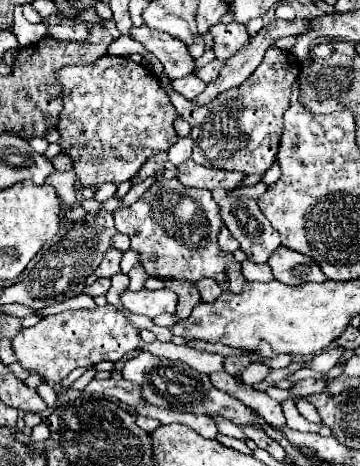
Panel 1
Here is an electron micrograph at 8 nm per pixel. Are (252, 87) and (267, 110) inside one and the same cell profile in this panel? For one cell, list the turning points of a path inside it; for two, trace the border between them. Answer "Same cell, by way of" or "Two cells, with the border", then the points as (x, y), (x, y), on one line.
Same cell, by way of (267, 96)

